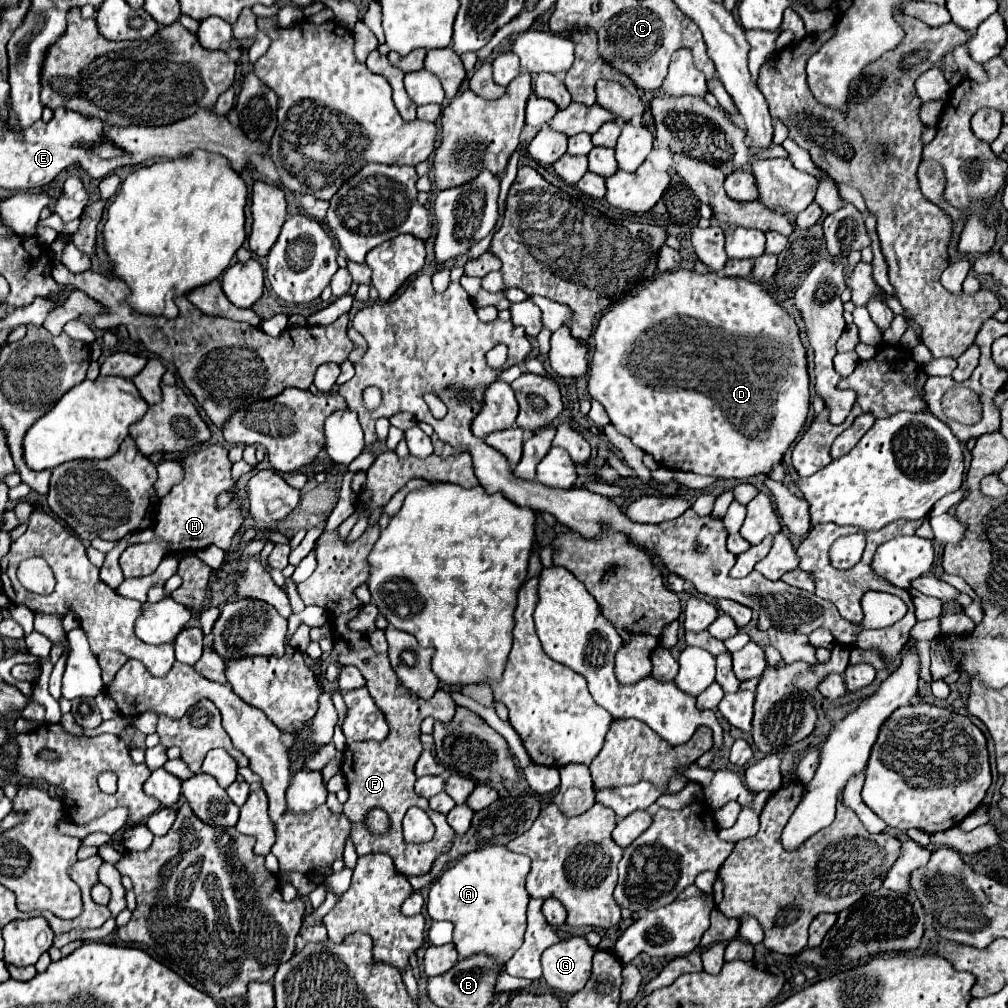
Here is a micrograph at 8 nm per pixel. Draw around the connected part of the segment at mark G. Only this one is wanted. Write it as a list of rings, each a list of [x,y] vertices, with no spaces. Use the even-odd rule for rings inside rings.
[[[571,937],[543,953],[543,979],[547,987],[563,993],[577,993],[585,987],[591,975],[591,957],[595,949],[583,937]]]

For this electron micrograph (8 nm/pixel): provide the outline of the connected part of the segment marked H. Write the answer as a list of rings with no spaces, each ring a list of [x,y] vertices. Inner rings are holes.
[[[209,445],[205,449],[193,451],[189,455],[179,457],[177,461],[183,467],[183,479],[173,485],[173,489],[159,503],[159,537],[149,543],[139,543],[137,547],[129,547],[123,551],[119,563],[123,569],[123,577],[145,577],[151,575],[161,559],[169,553],[179,551],[199,551],[209,545],[217,545],[227,551],[231,547],[231,539],[243,525],[241,503],[237,501],[237,483],[231,477],[231,461],[227,457],[229,451],[221,445]],[[229,491],[233,497],[227,507],[217,509],[217,497]]]

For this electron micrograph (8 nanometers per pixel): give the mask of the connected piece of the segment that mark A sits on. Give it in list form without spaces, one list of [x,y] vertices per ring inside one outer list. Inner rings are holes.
[[[493,845],[463,855],[431,883],[425,901],[427,915],[433,921],[451,921],[455,925],[453,945],[459,959],[483,953],[493,957],[499,965],[505,965],[521,947],[525,935],[525,907],[529,903],[529,893],[525,891],[527,873],[527,855],[513,853],[503,845]]]

